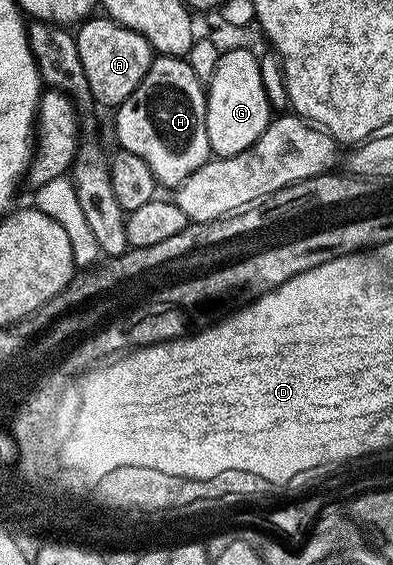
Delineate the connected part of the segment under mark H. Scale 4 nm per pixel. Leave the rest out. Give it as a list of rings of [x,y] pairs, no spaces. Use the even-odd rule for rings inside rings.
[[[153,57],[142,84],[115,111],[119,145],[134,156],[142,156],[161,187],[180,186],[212,154],[206,136],[206,86],[188,61],[187,57]]]

